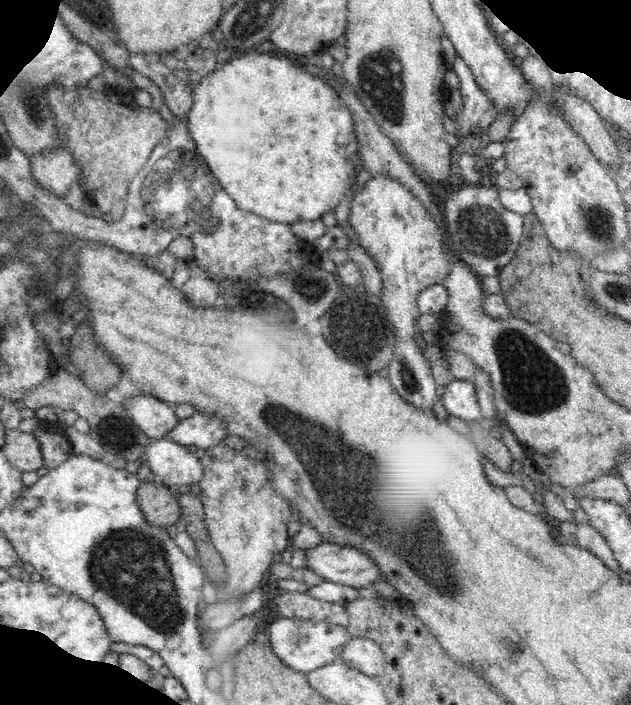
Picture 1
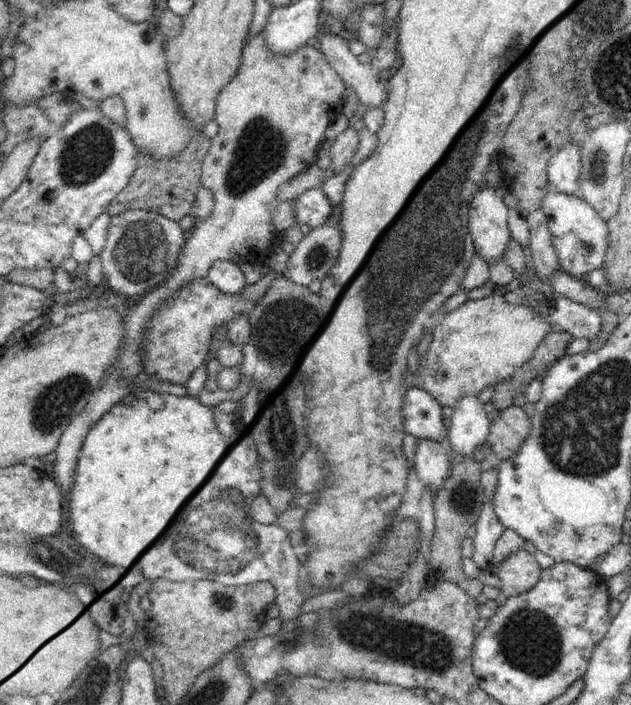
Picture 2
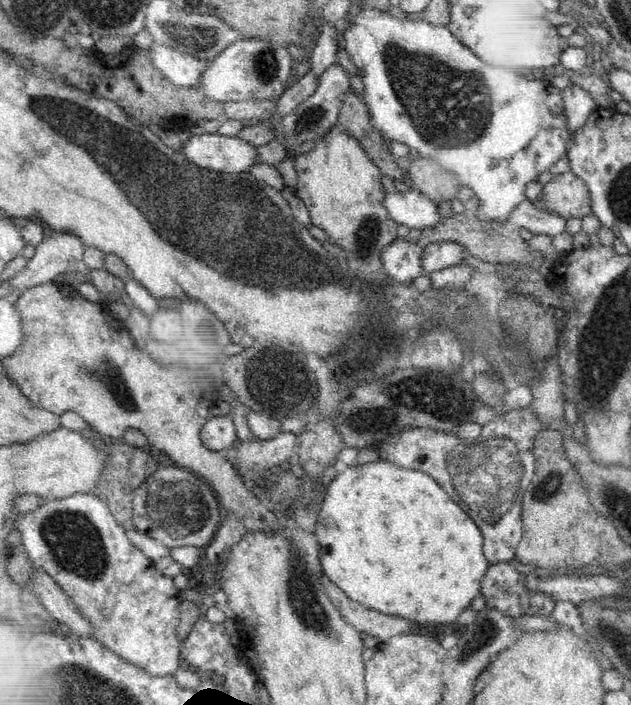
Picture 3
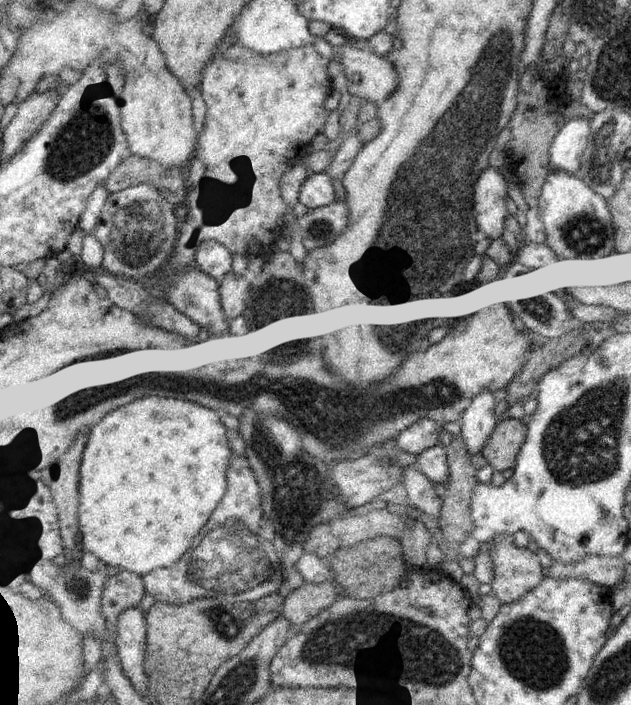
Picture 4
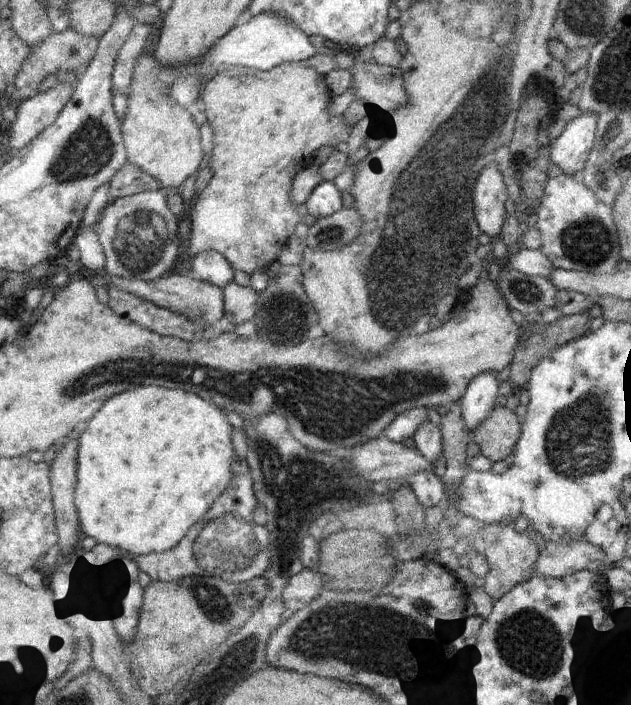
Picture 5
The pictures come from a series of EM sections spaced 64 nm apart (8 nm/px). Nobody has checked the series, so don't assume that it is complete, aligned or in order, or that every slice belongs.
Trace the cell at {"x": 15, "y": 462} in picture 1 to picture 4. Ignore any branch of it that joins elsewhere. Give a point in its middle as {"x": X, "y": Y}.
{"x": 517, "y": 570}

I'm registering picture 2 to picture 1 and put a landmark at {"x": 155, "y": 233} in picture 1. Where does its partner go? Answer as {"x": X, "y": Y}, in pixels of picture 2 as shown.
{"x": 265, "y": 541}

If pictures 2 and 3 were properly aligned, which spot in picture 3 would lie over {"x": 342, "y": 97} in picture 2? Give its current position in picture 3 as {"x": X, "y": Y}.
{"x": 63, "y": 284}

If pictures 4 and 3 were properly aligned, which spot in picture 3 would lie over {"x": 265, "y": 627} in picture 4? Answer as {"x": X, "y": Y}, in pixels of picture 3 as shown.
{"x": 559, "y": 453}

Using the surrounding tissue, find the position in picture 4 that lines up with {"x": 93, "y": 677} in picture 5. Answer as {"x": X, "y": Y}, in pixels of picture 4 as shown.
{"x": 96, "y": 691}

